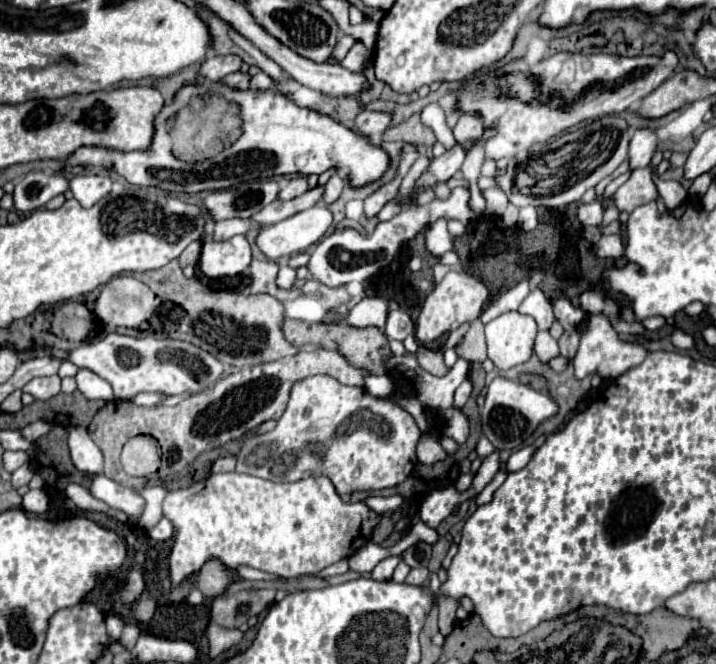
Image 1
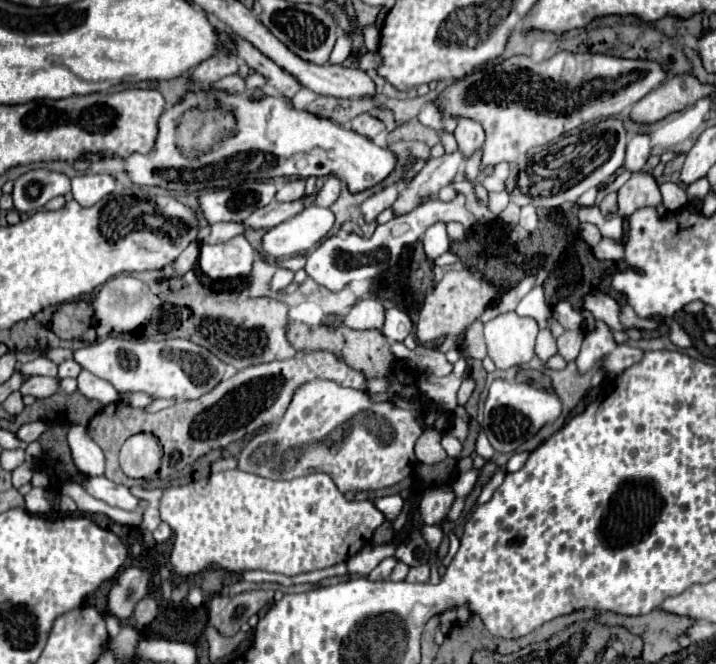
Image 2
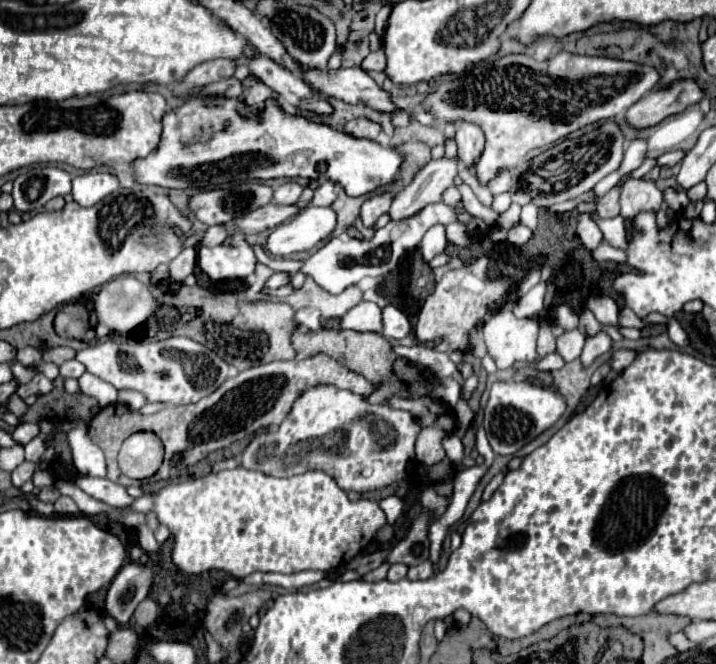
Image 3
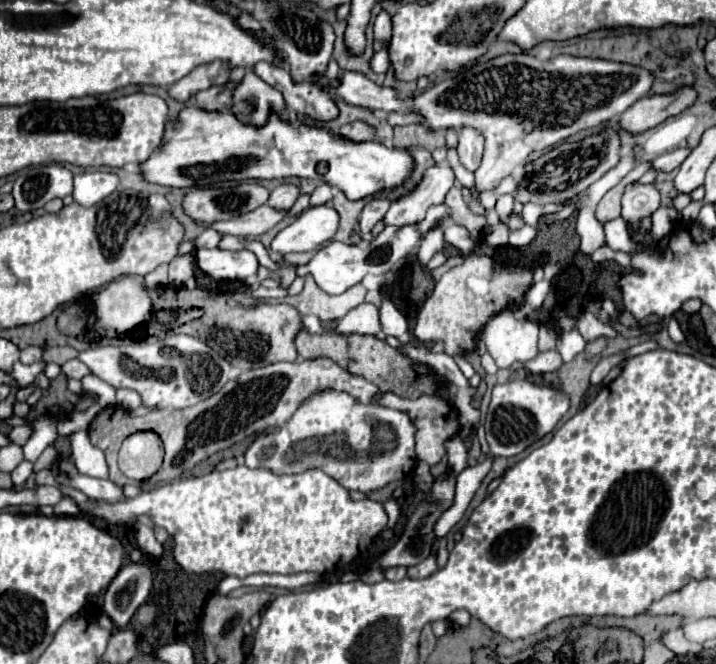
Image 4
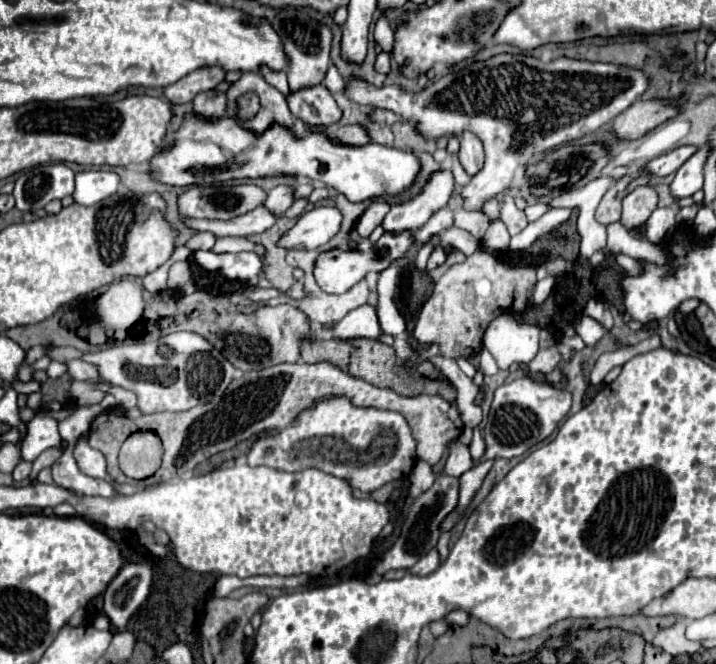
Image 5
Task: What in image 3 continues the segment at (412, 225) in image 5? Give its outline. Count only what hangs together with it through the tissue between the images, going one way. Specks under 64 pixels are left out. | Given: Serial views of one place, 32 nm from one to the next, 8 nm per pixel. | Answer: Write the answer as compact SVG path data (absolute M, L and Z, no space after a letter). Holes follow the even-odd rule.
M448 158L428 162L420 170L416 180L394 198L394 202L388 210L390 220L392 222L408 220L412 216L416 216L416 212L420 212L424 206L442 202L444 190L454 184L452 180L456 178L458 164L460 164L460 160L448 160Z

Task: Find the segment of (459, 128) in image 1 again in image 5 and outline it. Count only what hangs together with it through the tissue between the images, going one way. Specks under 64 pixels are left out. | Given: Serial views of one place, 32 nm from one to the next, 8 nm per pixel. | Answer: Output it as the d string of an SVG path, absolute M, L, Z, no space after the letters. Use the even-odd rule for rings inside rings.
M464 132L460 136L460 154L458 154L458 158L460 158L462 168L468 172L468 176L474 176L484 166L482 142L472 132Z

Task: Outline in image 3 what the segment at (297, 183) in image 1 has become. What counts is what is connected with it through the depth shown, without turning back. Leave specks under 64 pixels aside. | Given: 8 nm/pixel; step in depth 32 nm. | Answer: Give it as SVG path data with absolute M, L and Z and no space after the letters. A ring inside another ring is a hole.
M288 182L288 184L282 184L274 190L274 196L272 196L272 204L294 204L300 194L302 194L302 184L296 184L296 182Z

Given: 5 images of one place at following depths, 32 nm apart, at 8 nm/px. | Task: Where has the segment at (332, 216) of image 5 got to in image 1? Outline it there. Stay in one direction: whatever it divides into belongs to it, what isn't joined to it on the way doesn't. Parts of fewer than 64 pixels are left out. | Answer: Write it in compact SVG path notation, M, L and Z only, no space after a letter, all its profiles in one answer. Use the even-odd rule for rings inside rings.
M326 206L306 208L278 224L264 226L258 234L260 252L276 262L278 258L306 252L332 226L332 212Z

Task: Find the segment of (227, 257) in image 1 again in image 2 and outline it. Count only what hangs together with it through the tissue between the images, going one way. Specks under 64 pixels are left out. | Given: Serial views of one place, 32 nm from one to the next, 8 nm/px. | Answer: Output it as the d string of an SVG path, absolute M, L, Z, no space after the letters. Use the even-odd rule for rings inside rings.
M234 236L222 244L202 244L200 246L200 270L212 280L248 276L256 260L254 248L244 236Z

